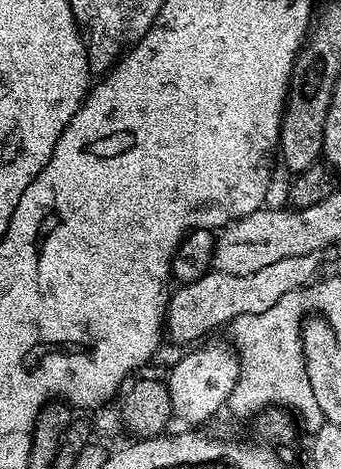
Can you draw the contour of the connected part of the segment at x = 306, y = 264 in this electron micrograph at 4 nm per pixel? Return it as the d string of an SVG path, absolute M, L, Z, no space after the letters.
M318 252L305 253L299 256L289 256L277 259L258 271L247 275L233 275L232 272L221 272L212 269L193 283L178 286L170 294L167 303L167 314L164 317L165 331L172 342L186 345L191 341L198 342L205 332L228 324L245 314L261 314L273 307L287 293L313 285L320 274L321 259Z

